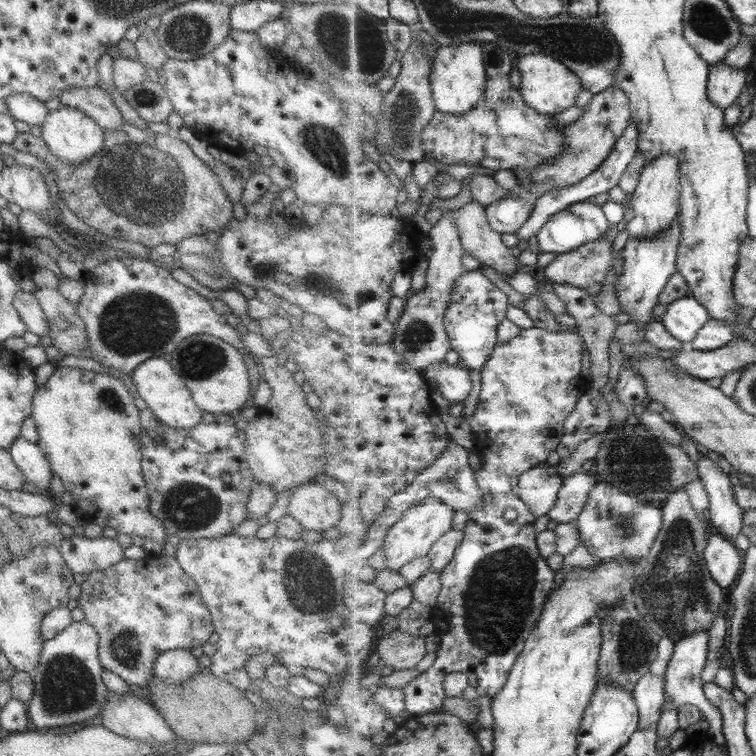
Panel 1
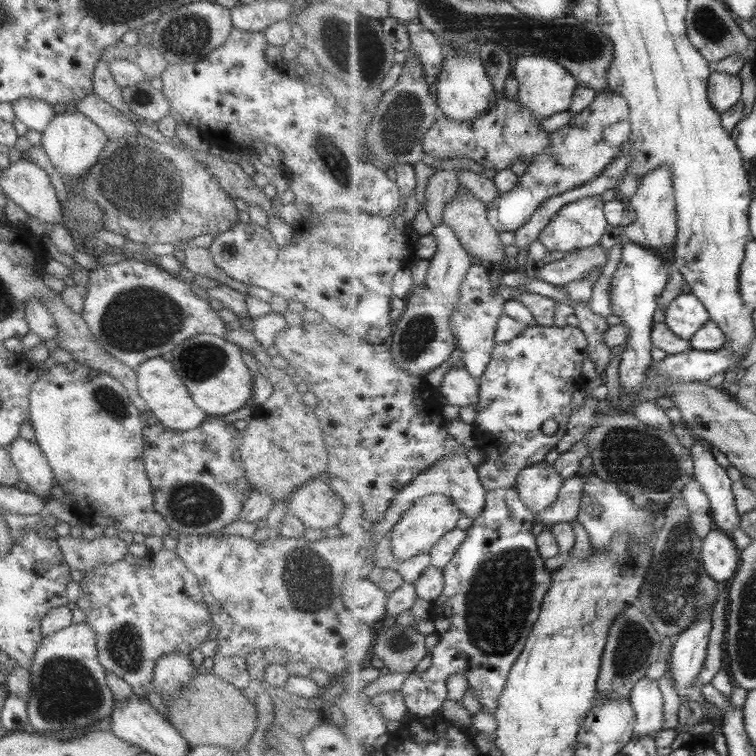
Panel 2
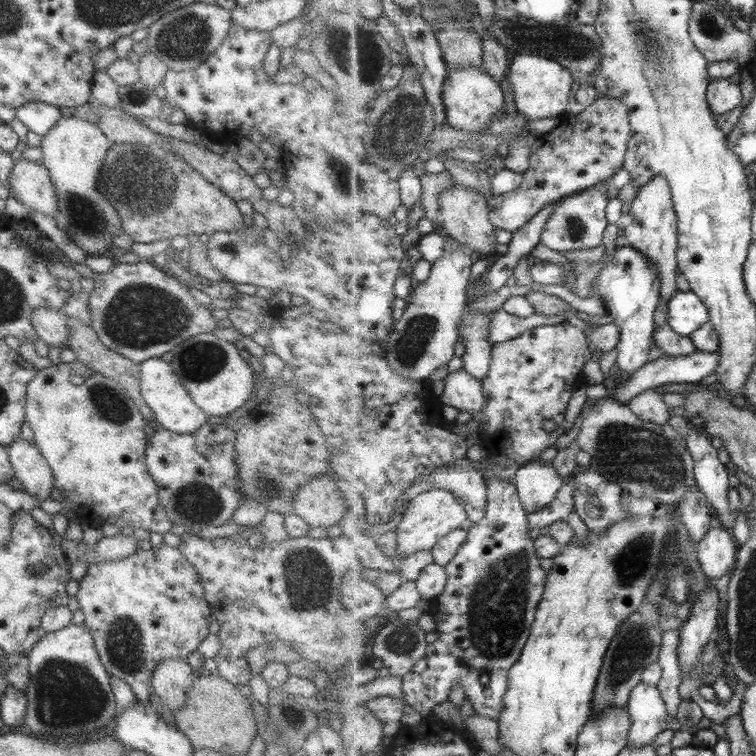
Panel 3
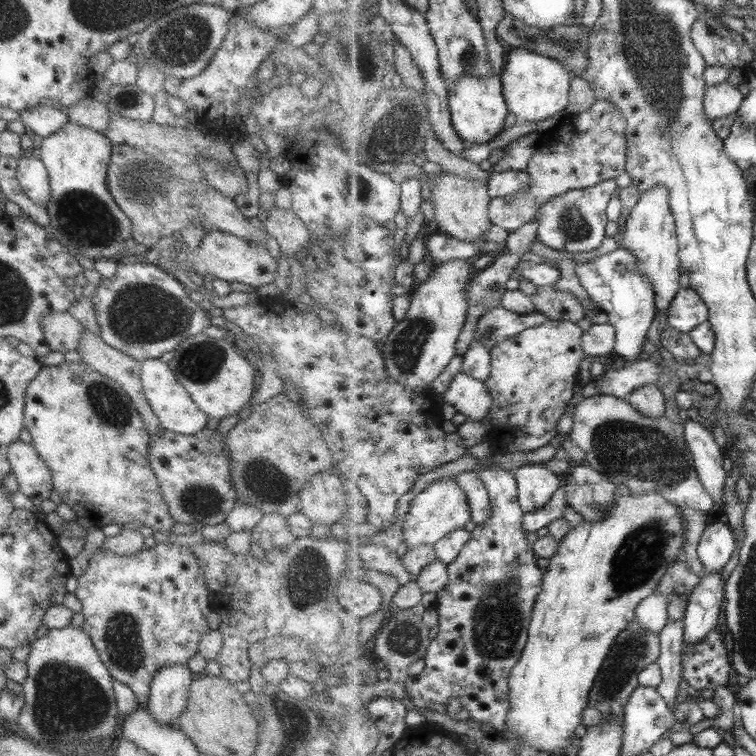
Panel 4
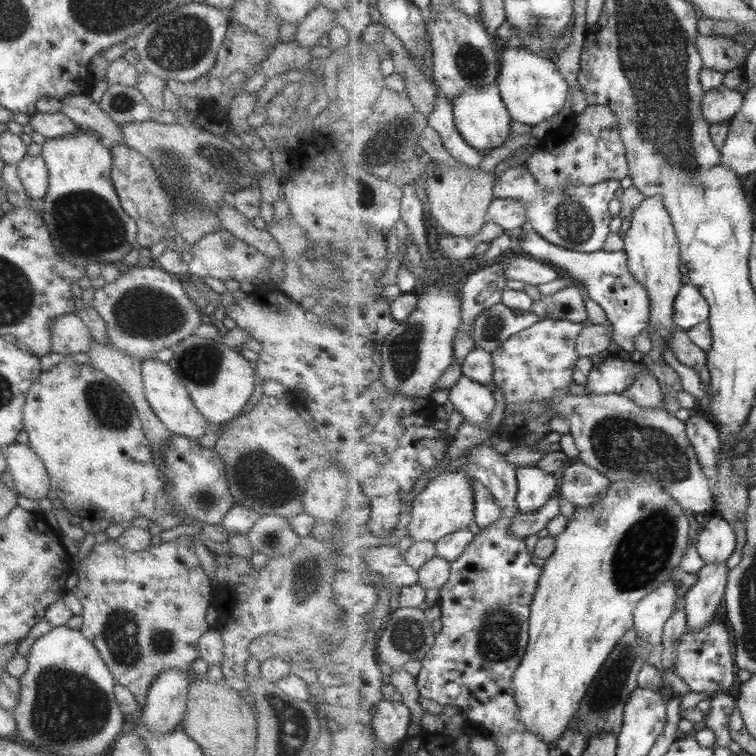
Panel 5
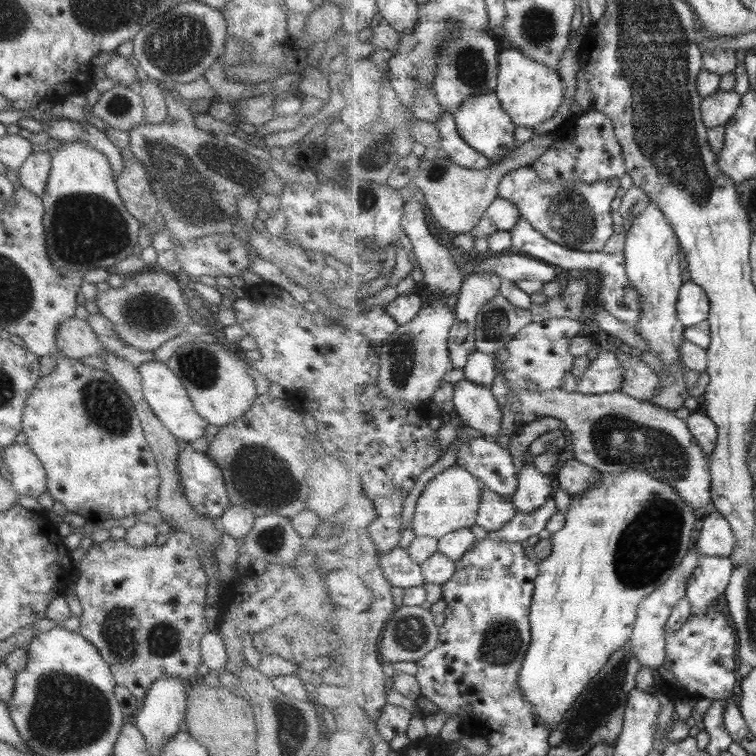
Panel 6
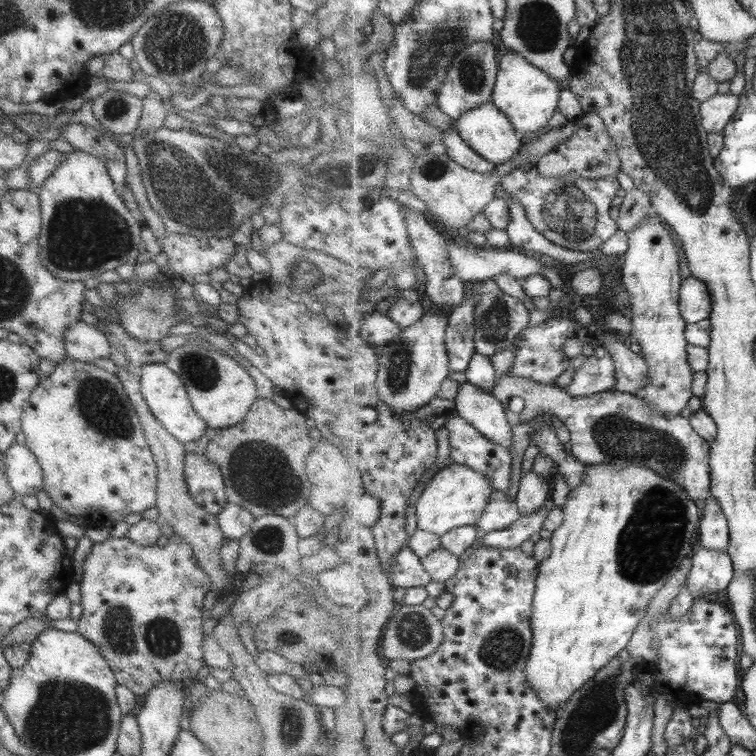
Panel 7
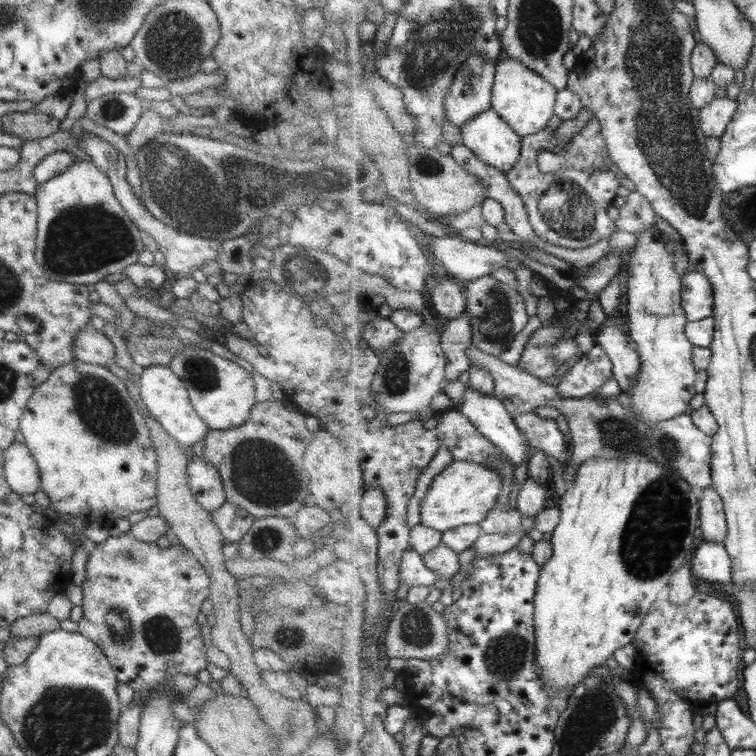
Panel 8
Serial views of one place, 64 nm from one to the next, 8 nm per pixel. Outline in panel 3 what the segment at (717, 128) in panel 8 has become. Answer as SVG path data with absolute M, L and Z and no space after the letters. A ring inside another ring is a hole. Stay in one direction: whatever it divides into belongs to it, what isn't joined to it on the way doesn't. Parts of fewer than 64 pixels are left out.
M715 78L708 86L709 108L715 115L723 115L735 110L743 102L743 94L734 78Z

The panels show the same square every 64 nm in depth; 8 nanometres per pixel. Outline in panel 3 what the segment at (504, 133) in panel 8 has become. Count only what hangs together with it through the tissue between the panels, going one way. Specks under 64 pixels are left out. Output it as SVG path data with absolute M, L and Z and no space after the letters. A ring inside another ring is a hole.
M465 67L459 70L449 70L445 80L443 101L447 107L447 122L457 130L481 134L489 128L491 120L501 116L505 108L505 94L499 83L484 68Z

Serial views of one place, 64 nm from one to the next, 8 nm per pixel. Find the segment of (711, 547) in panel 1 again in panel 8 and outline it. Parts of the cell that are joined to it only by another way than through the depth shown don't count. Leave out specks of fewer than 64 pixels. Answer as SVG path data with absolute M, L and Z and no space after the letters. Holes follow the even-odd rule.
M711 486L705 489L705 492L700 494L700 520L701 527L699 529L704 541L713 542L717 544L724 544L728 534L728 523L726 520L726 512L723 504L723 497L717 492L715 487Z

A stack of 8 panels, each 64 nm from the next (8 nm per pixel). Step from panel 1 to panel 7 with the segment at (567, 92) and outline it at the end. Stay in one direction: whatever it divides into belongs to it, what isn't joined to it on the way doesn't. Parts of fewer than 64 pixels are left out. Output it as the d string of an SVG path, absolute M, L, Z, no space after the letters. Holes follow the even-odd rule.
M507 53L500 60L500 69L492 100L504 111L520 134L542 131L557 112L564 87L547 71L529 63L523 55Z

